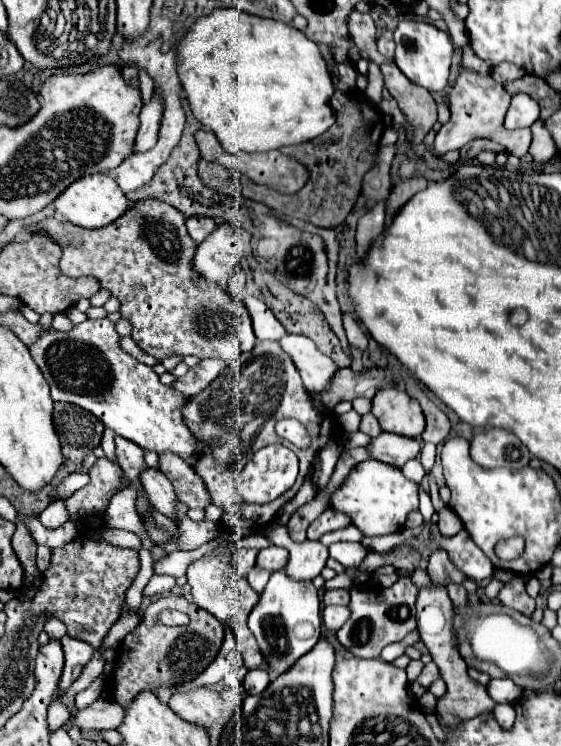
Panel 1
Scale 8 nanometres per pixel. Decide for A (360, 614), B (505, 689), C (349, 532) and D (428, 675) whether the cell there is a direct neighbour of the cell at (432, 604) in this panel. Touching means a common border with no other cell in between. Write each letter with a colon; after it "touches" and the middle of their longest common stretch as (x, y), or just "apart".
A: touches (415, 610)
B: touches (490, 696)
C: apart
D: touches (437, 668)

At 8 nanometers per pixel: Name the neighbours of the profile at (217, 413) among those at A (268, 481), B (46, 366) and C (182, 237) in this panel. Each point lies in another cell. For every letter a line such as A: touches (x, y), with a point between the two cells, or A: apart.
A: touches (286, 490)
B: touches (191, 431)
C: touches (239, 355)

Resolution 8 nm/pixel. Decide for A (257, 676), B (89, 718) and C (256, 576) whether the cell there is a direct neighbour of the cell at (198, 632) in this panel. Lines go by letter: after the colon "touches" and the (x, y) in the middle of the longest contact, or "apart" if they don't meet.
A: apart
B: touches (118, 703)
C: apart

